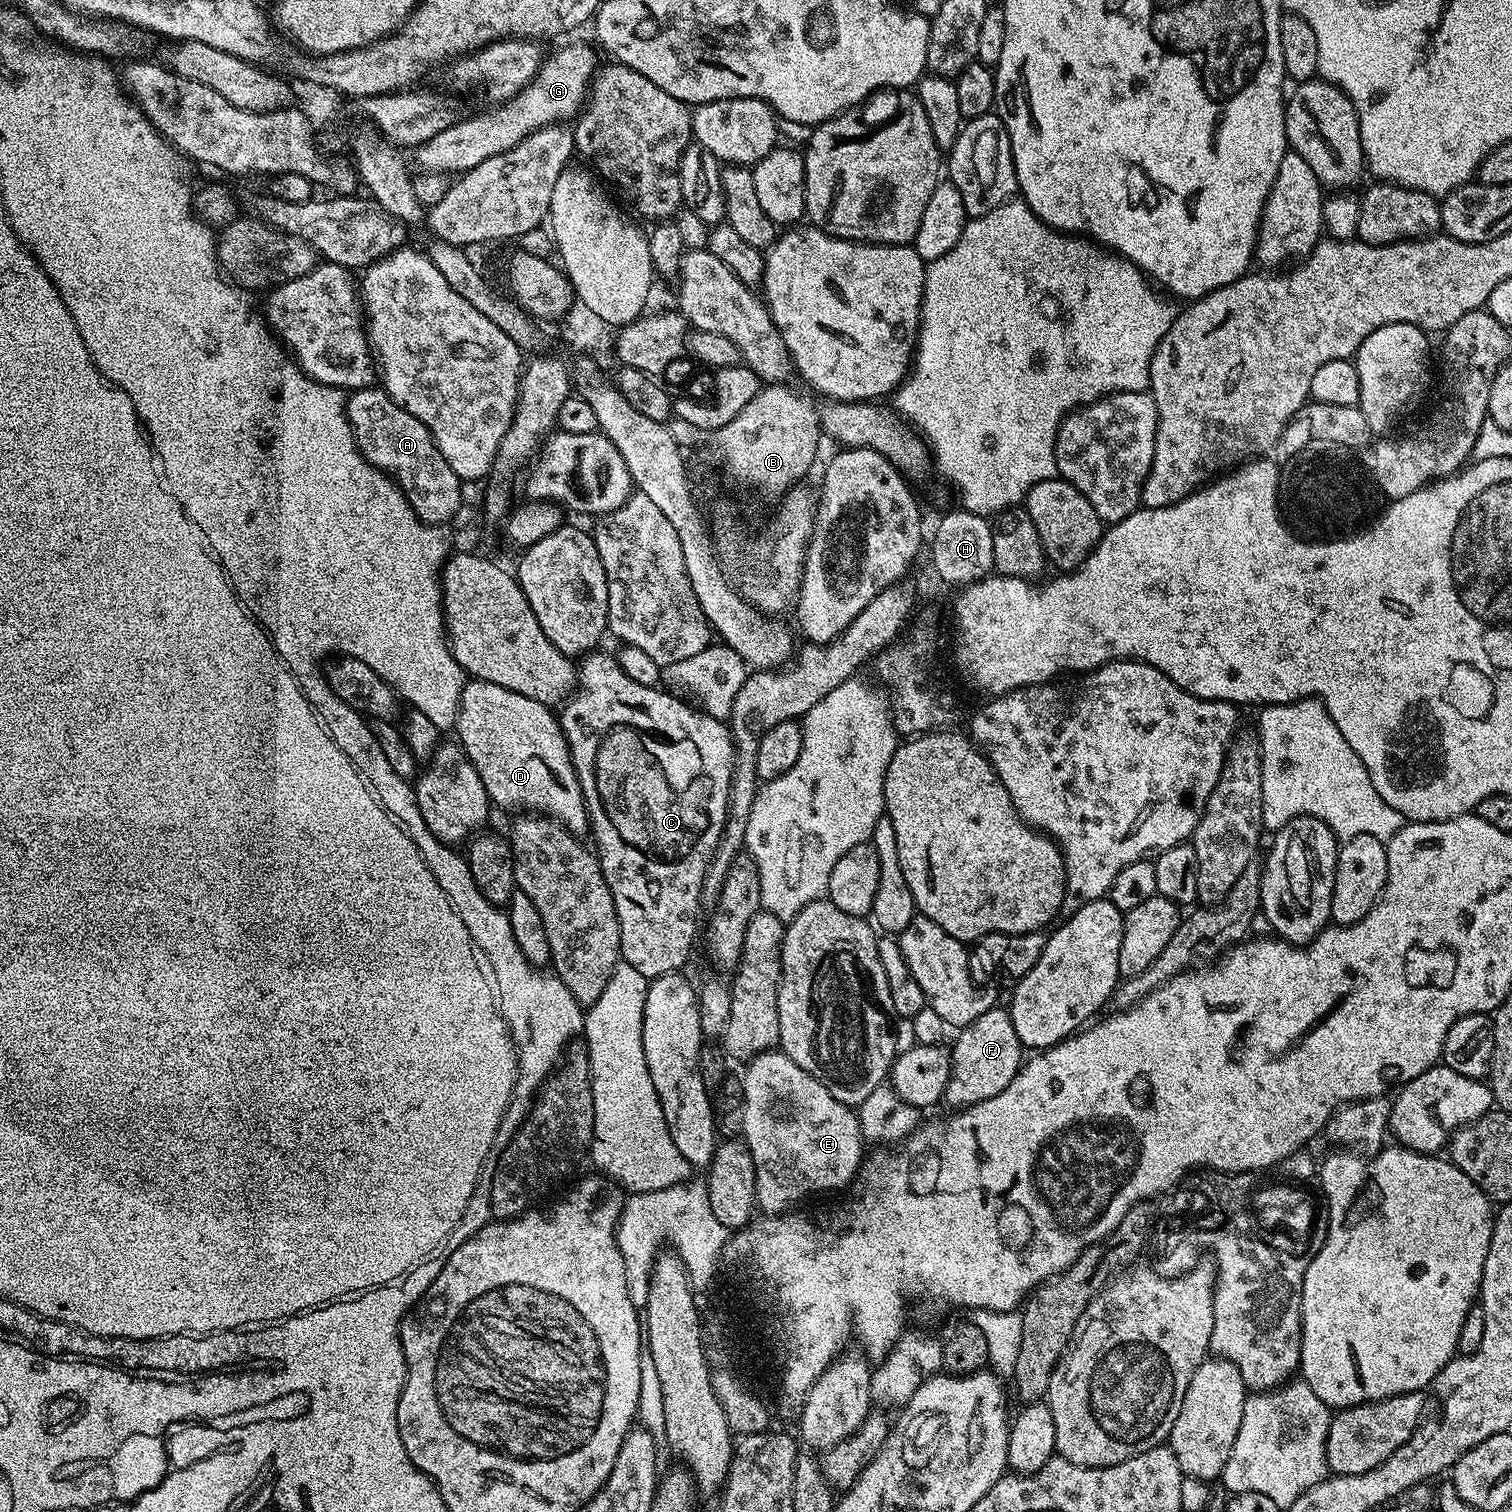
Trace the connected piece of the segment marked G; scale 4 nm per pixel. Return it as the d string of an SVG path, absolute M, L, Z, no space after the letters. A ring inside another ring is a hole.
M568 44L565 48L558 49L549 60L547 57L543 61L539 74L513 100L501 103L492 113L472 116L469 120L461 119L446 130L434 134L434 138L415 149L414 156L420 167L419 171L441 174L469 172L474 166L478 166L478 162L486 162L488 156L497 156L510 150L532 132L579 117L589 99L592 82L598 72L597 49L589 44Z

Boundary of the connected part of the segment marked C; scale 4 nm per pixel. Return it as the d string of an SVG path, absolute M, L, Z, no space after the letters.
M593 650L579 661L578 687L559 709L558 719L560 729L563 730L568 743L568 749L572 752L572 765L580 779L580 789L588 807L590 836L596 839L594 851L600 861L602 874L606 878L606 886L610 886L610 894L614 898L614 910L618 914L620 927L620 954L623 963L634 966L638 974L655 978L662 974L681 971L685 967L683 964L687 962L688 955L692 952L692 943L696 940L696 915L699 914L700 908L702 909L700 891L704 885L704 875L724 834L724 823L728 817L728 799L732 771L736 765L736 748L732 745L732 733L725 721L716 720L698 710L694 712L688 705L671 696L671 694L674 695L671 691L663 692L663 687L651 688L634 682L634 679L623 670L615 655L607 656L600 651Z

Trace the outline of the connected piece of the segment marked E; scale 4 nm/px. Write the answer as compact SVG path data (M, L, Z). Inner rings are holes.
M779 1050L763 1052L747 1061L745 1068L748 1069L744 1072L744 1092L742 1091L742 1116L744 1112L744 1135L742 1135L742 1140L747 1145L748 1152L753 1158L757 1189L764 1190L764 1187L772 1180L772 1196L761 1195L759 1197L759 1211L764 1214L784 1214L800 1206L800 1203L807 1196L816 1196L819 1192L836 1192L839 1188L846 1187L851 1180L855 1181L862 1167L862 1161L866 1156L866 1151L864 1152L866 1141L860 1134L859 1115L849 1105L838 1102L838 1098L834 1098L834 1094L830 1094L830 1090L826 1090L826 1086L822 1086L822 1082L818 1082L810 1074L806 1074L806 1070L802 1070L802 1066L798 1066L798 1062L794 1062L785 1052Z

